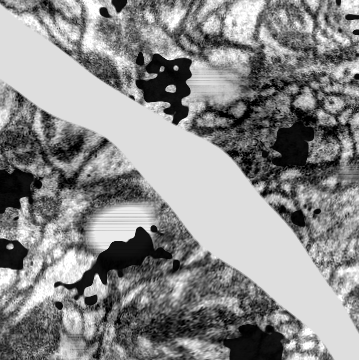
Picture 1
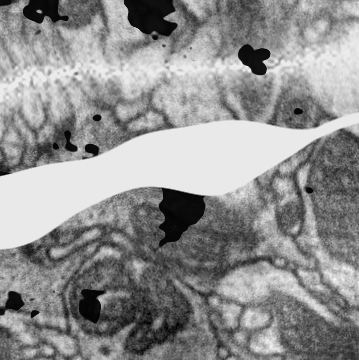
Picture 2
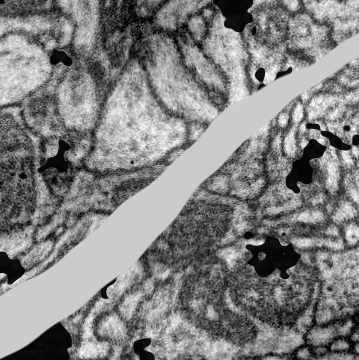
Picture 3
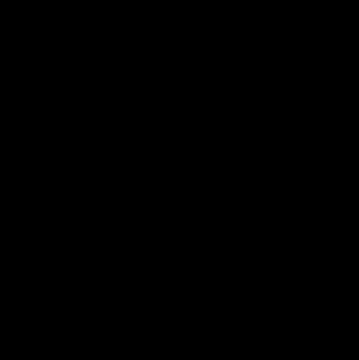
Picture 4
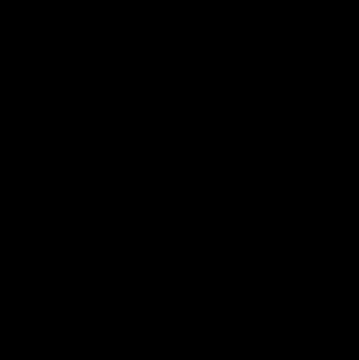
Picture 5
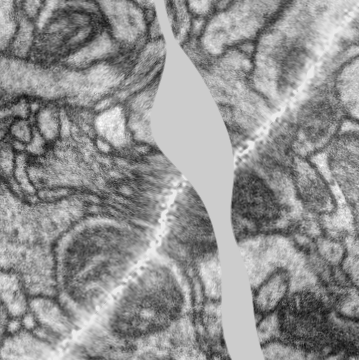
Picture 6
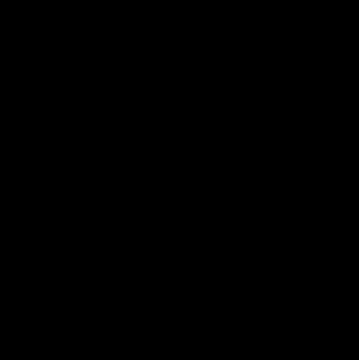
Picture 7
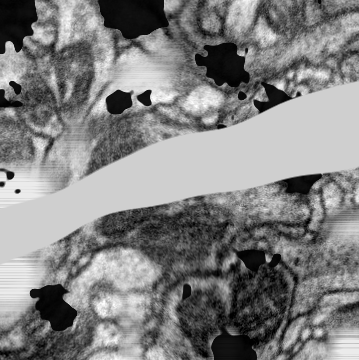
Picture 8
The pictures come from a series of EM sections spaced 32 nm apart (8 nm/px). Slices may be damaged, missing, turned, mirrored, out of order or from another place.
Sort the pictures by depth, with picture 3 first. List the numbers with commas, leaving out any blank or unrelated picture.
3, 2, 1, 8, 6

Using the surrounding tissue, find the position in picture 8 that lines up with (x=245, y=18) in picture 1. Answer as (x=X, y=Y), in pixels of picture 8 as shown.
(x=247, y=15)

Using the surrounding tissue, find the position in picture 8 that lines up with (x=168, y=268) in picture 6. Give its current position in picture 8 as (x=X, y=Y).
(x=195, y=289)

